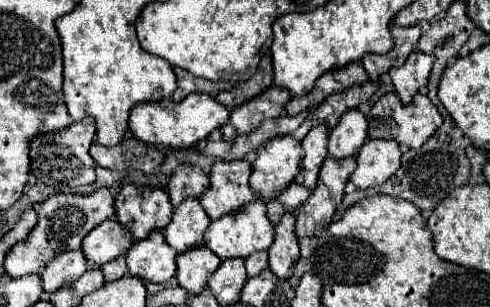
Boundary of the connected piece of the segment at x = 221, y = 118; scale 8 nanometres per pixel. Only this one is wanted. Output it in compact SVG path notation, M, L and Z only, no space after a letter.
M192 92L182 102L162 100L162 102L146 102L134 106L134 110L130 110L130 132L134 138L152 146L192 148L198 142L202 142L212 130L226 124L228 116L230 116L228 108L218 104L212 96Z

